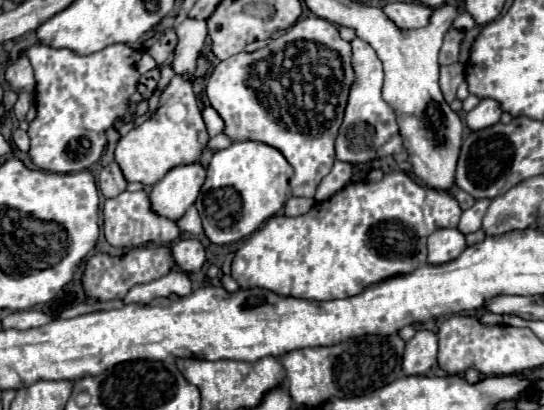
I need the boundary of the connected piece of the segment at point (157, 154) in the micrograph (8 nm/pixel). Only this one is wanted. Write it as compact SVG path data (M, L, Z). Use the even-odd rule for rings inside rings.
M176 75L172 83L164 89L158 101L158 109L152 113L152 117L118 139L114 159L120 165L126 181L140 181L144 185L154 185L172 167L198 161L208 139L210 135L206 133L200 109L196 105L192 83L186 83Z

